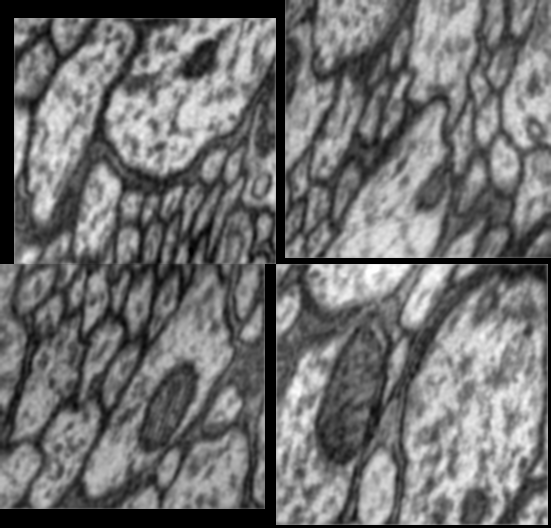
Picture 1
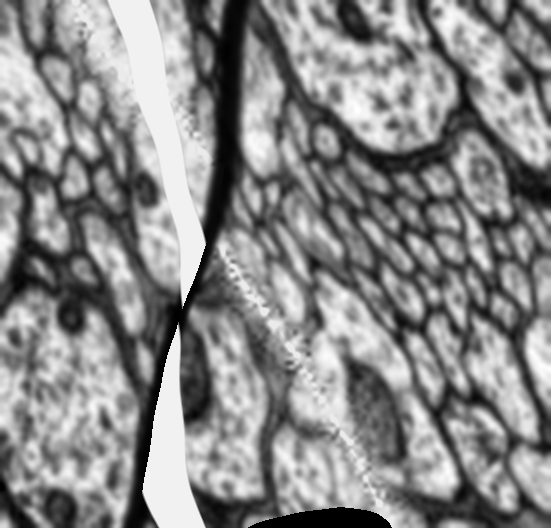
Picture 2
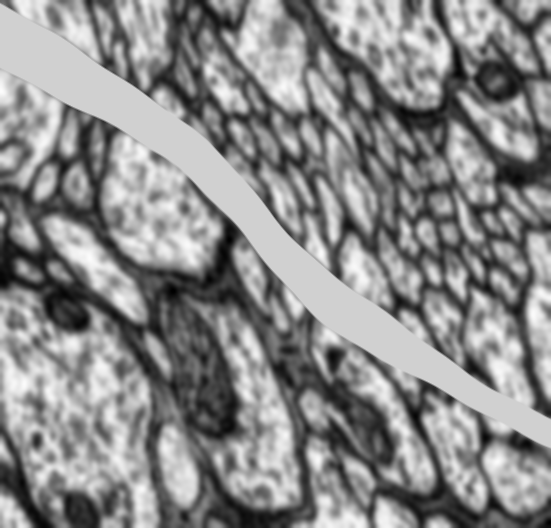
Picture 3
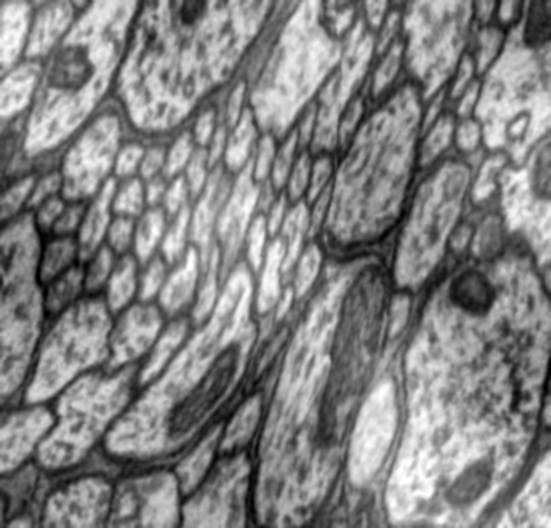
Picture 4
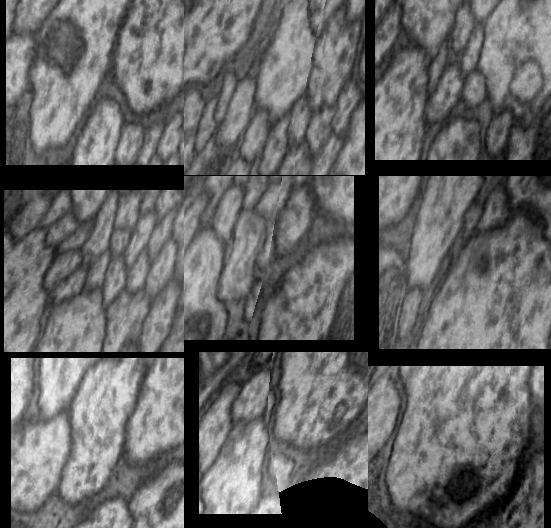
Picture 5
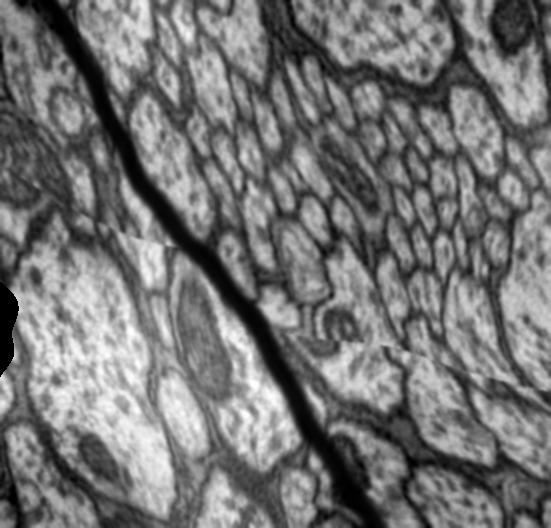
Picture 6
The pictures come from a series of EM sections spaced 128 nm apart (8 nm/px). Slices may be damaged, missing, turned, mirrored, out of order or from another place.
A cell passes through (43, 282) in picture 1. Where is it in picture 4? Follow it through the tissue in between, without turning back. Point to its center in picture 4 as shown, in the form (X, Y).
(58, 252)

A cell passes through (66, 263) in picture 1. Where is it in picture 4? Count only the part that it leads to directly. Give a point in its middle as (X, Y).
(53, 208)

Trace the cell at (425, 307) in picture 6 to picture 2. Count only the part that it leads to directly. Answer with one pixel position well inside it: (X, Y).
(447, 344)

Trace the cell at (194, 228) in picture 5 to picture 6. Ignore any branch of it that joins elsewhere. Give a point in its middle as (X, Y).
(342, 222)

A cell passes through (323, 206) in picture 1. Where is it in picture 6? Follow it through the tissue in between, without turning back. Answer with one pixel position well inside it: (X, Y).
(223, 147)

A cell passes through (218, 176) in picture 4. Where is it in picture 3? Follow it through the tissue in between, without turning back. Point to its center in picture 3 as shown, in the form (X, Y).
(383, 182)

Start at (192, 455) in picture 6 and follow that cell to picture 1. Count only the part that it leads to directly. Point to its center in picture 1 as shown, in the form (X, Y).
(377, 485)

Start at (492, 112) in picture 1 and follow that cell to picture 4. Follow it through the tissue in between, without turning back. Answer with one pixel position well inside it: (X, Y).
(465, 106)

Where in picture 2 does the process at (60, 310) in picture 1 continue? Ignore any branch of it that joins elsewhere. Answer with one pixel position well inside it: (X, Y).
(501, 311)

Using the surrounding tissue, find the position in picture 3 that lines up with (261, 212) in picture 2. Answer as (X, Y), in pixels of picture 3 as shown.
(300, 174)

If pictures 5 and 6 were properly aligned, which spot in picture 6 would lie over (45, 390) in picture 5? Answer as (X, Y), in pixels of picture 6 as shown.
(487, 385)

